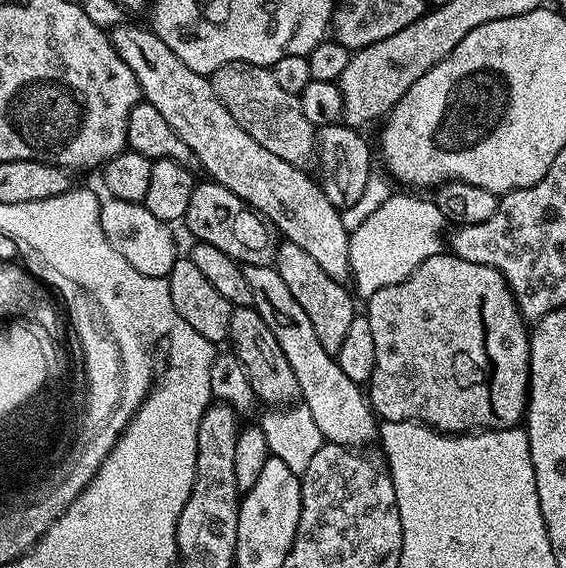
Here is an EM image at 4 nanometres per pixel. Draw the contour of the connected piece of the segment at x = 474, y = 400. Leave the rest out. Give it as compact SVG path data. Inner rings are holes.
M440 252L430 255L403 282L375 292L366 299L365 306L367 306L365 317L369 320L369 328L373 328L373 344L377 344L377 364L373 368L373 376L369 383L369 401L372 410L382 421L422 422L424 426L439 430L442 434L500 430L519 426L524 421L527 413L527 389L531 387L529 326L520 314L515 295L512 294L511 287L503 279L503 273L500 270L494 270L491 266L478 266L476 262L466 262L464 258L458 258L453 252L447 252L447 254Z

